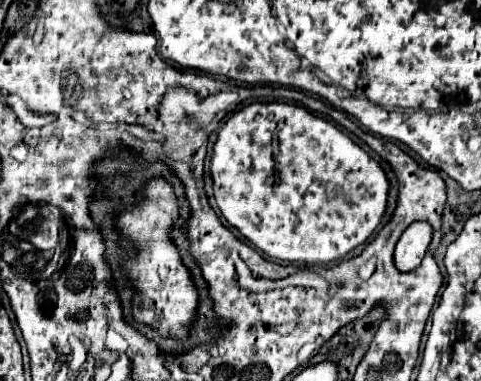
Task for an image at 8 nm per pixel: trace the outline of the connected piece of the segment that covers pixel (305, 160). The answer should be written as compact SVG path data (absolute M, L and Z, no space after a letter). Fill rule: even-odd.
M251 103L251 105L247 105L239 111L235 111L217 135L217 143L213 147L213 159L211 159L211 177L213 177L213 195L217 199L221 215L235 229L239 229L257 249L261 249L269 257L275 257L275 259L281 259L281 261L291 261L291 263L301 261L301 263L325 265L325 263L341 261L349 251L353 251L355 247L365 243L367 237L377 229L377 225L383 219L383 213L385 213L385 207L387 207L387 195L389 195L389 181L385 177L385 171L379 167L379 163L373 157L369 157L369 153L365 153L359 145L355 145L335 125L315 117L305 107L289 105L289 103ZM279 121L283 121L283 129L279 133L279 155L277 155L277 159L273 159L271 141L273 141L273 131L275 131Z

